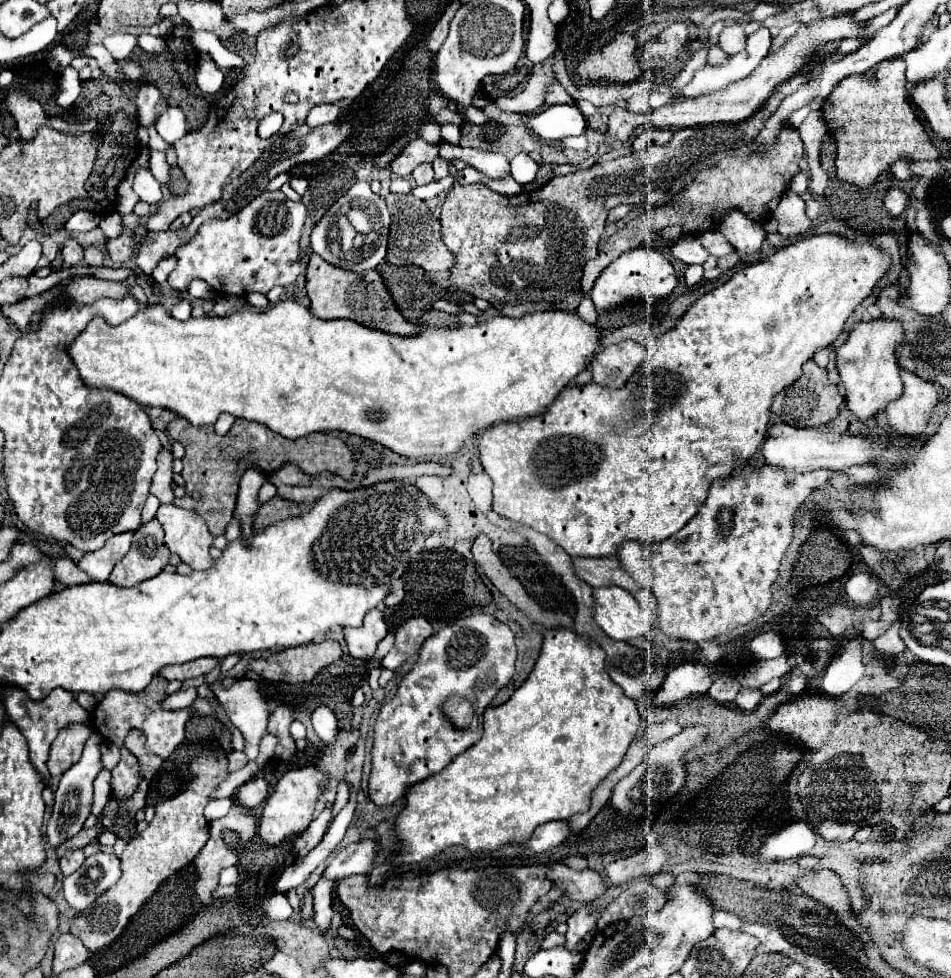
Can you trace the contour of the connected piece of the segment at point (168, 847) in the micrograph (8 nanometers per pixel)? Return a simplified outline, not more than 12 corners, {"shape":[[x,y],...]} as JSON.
{"shape":[[207,744],[187,788],[125,844],[123,874],[71,934],[95,952],[209,838],[203,810],[229,776]]}

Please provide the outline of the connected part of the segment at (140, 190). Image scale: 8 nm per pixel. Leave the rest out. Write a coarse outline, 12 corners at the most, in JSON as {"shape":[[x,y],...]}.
{"shape":[[138,168],[133,192],[147,204],[161,202],[161,184],[151,170]]}

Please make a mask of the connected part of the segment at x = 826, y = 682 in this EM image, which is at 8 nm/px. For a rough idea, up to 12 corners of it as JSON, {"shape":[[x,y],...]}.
{"shape":[[863,638],[851,640],[827,666],[821,688],[841,696],[865,672]]}

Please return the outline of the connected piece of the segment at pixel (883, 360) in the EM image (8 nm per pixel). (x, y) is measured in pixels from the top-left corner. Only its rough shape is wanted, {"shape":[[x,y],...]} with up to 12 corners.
{"shape":[[901,322],[857,324],[837,348],[851,412],[867,420],[901,396]]}

